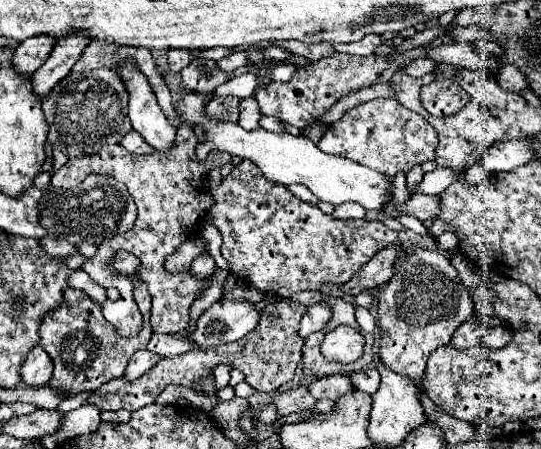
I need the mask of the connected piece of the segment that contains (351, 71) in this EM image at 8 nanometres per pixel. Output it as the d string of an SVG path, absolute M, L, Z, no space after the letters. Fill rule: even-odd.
M424 47L406 51L404 55L396 55L394 61L388 61L382 55L346 55L346 53L334 53L332 57L324 57L320 61L312 61L308 67L298 67L296 75L288 83L272 83L260 91L254 93L254 99L260 105L262 115L278 117L298 129L310 127L314 121L318 121L342 95L370 87L376 83L388 83L396 71L402 71L412 59L424 57Z

